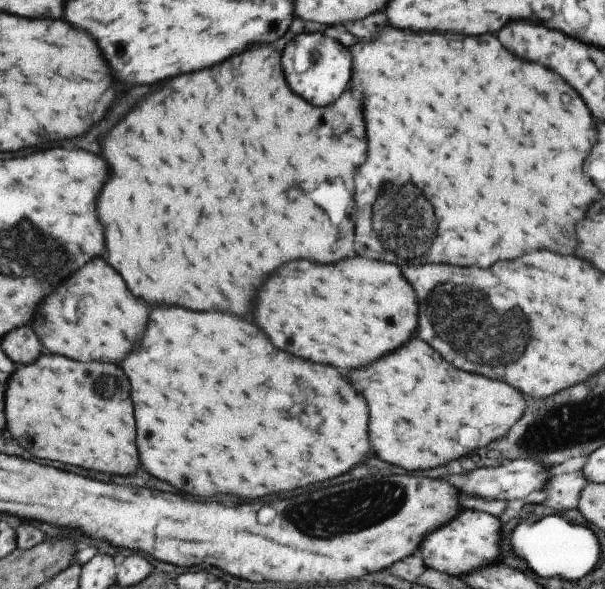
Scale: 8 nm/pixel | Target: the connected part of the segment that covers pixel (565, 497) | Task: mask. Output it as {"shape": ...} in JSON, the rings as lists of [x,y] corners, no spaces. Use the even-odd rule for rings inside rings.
{"shape":[[[582,470],[551,476],[543,488],[548,491],[544,505],[556,511],[578,508],[581,489],[587,483]]]}

